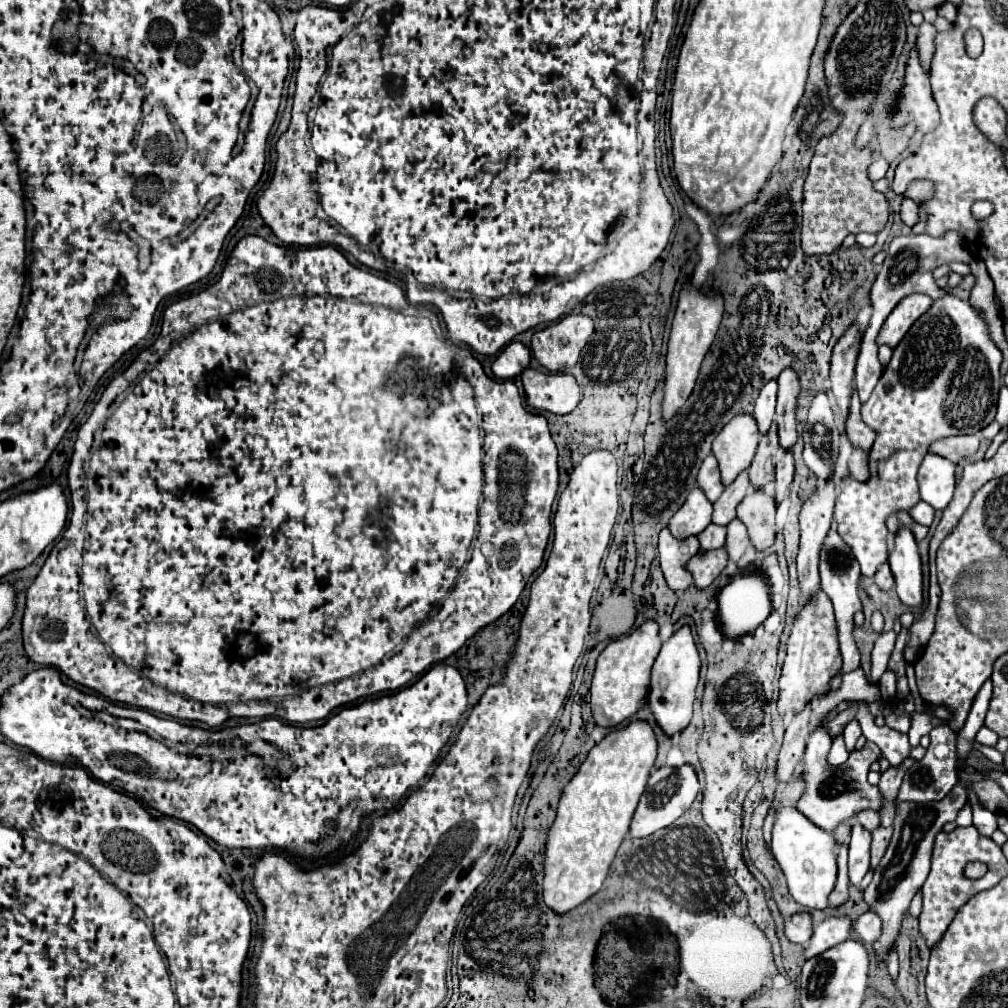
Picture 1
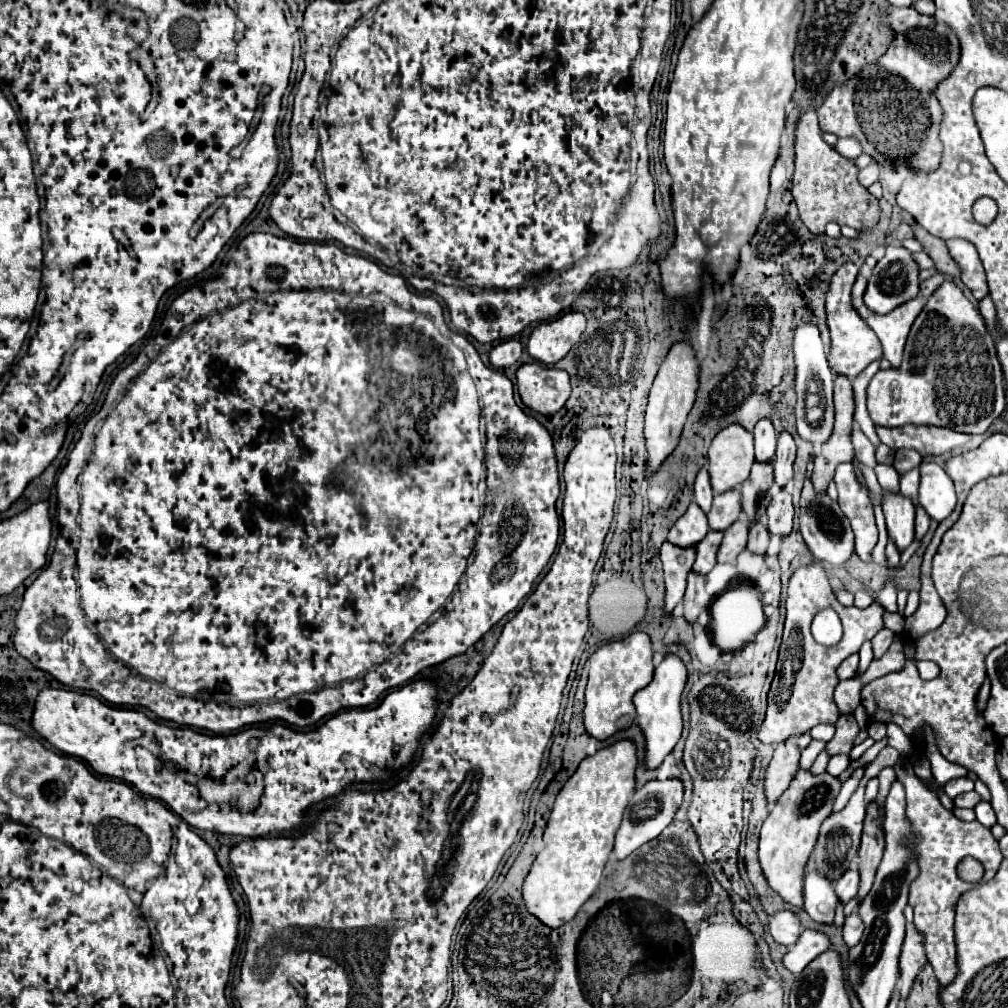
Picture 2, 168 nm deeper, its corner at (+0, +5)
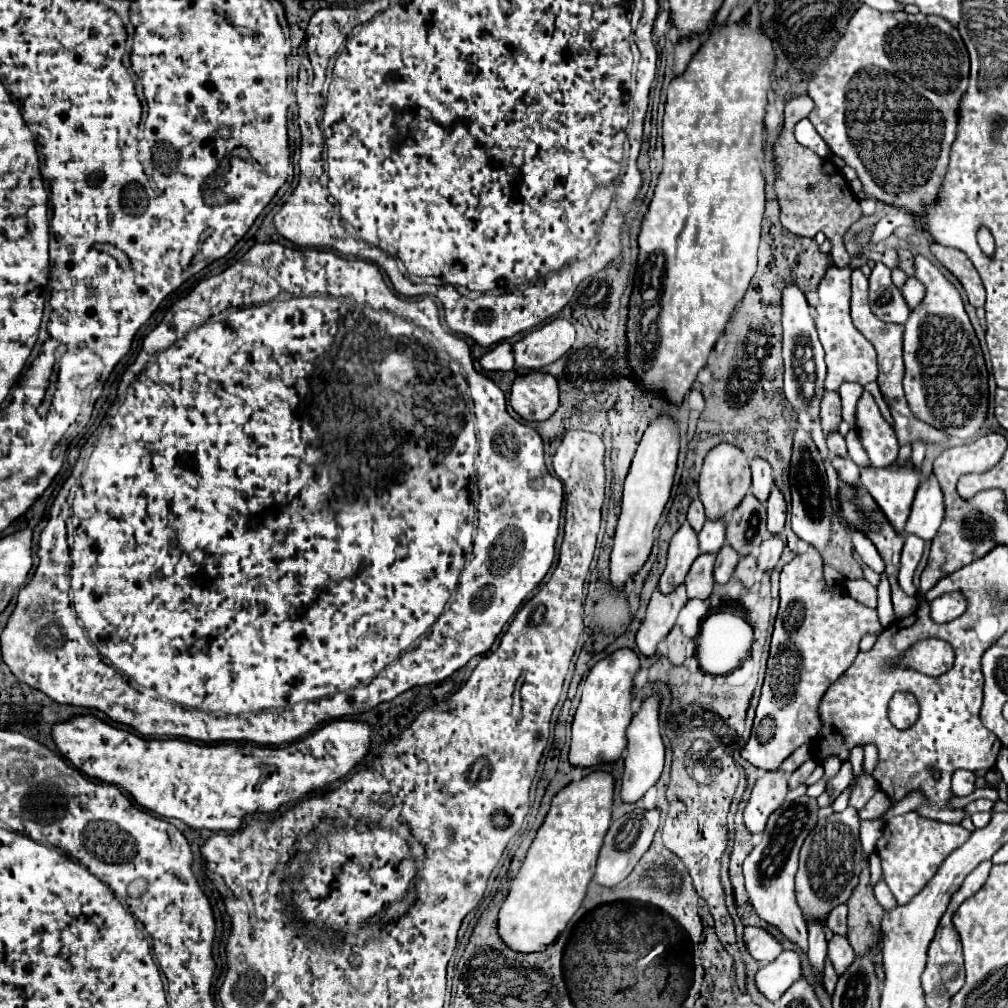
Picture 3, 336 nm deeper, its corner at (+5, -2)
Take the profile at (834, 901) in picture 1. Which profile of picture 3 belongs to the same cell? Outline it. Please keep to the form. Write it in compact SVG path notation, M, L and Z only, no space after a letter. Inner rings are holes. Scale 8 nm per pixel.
M826 958L826 962L825 962L823 981L824 981L826 992L829 994L830 997L832 997L836 983L838 981L838 976L835 972L835 969L833 968L833 965L831 964L828 958Z

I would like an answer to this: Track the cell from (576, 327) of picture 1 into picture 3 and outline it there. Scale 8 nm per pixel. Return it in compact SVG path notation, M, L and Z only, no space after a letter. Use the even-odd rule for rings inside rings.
M555 318L531 330L525 338L513 344L515 364L527 370L539 370L547 364L559 360L575 342L575 328L563 320Z

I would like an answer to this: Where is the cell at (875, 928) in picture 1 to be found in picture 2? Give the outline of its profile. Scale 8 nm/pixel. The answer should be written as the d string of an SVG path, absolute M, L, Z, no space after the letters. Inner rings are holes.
M852 913L844 921L844 943L848 947L854 947L860 939L862 939L862 919L858 917L858 913Z

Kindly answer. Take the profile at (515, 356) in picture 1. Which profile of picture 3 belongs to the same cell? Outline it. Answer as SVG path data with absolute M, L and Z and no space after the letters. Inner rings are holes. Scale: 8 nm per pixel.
M509 342L497 344L481 358L481 366L485 370L513 370L513 348Z

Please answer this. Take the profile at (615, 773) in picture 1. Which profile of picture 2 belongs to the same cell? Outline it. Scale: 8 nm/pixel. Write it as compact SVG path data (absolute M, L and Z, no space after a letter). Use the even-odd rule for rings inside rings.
M618 739L598 749L592 757L586 757L560 789L544 831L544 849L538 853L522 891L528 911L548 927L556 929L570 921L598 889L604 865L614 847L614 833L634 793L636 767L636 743L632 739Z

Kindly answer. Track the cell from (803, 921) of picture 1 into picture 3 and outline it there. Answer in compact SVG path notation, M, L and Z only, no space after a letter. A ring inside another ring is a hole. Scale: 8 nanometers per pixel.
M747 926L743 930L743 940L747 946L747 952L753 956L757 962L771 962L781 954L781 942L777 942L769 932L761 928L751 928Z

